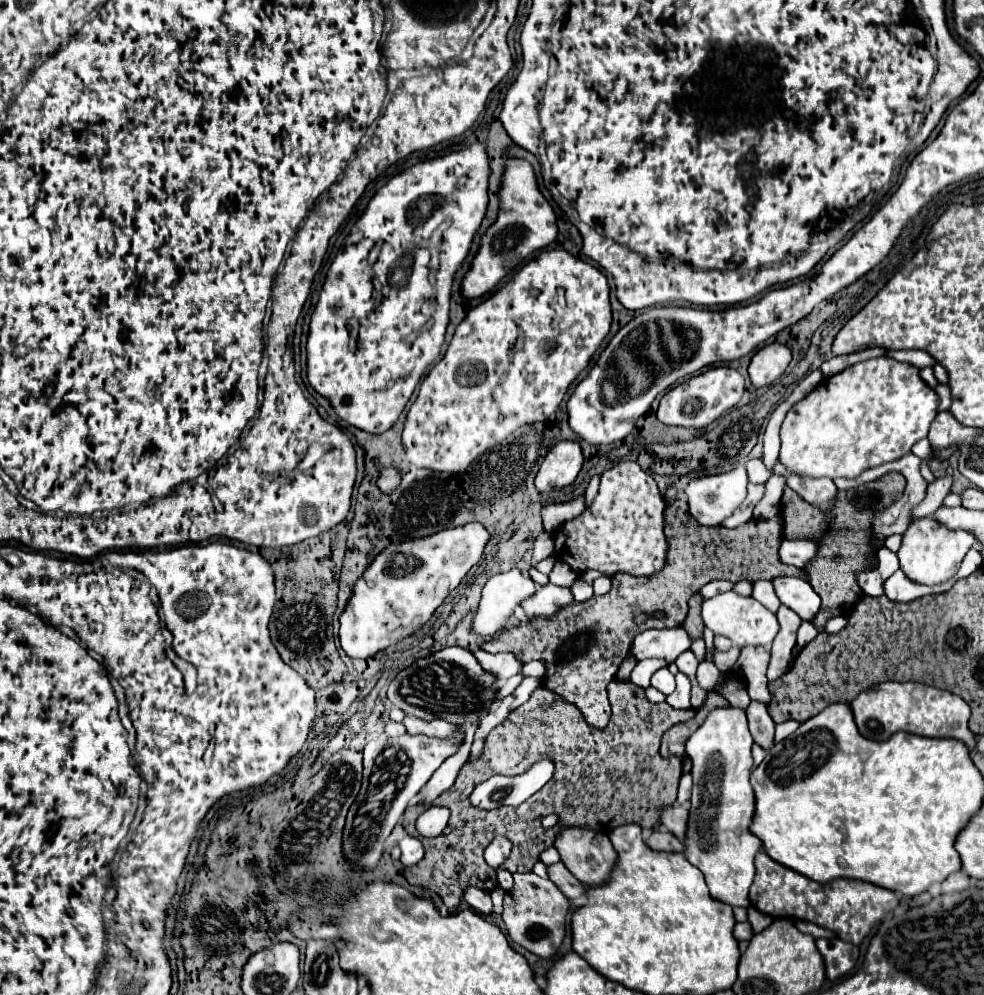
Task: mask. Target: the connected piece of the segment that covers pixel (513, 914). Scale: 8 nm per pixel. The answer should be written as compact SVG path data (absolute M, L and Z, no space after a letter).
M533 872L513 874L513 878L515 884L507 892L509 900L503 900L503 914L501 914L509 938L541 958L551 958L559 950L565 936L565 916L569 912L569 902L551 880L539 878Z

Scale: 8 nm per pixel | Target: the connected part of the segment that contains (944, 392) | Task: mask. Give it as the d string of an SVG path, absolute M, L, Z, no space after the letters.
M939 384L935 389L939 396L938 412L946 411L951 406L951 391L947 384Z

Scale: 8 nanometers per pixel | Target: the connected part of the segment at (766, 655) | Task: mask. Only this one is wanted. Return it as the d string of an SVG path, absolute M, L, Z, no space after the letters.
M745 646L741 648L739 660L735 664L735 670L745 678L747 692L751 700L759 700L763 704L769 704L771 694L767 690L767 666L769 666L771 652L763 646Z

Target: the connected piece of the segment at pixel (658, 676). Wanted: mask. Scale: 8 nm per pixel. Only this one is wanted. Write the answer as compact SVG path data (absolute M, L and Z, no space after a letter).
M663 668L663 670L659 670L659 672L653 674L651 686L667 696L667 694L671 694L675 690L675 676L667 668Z

